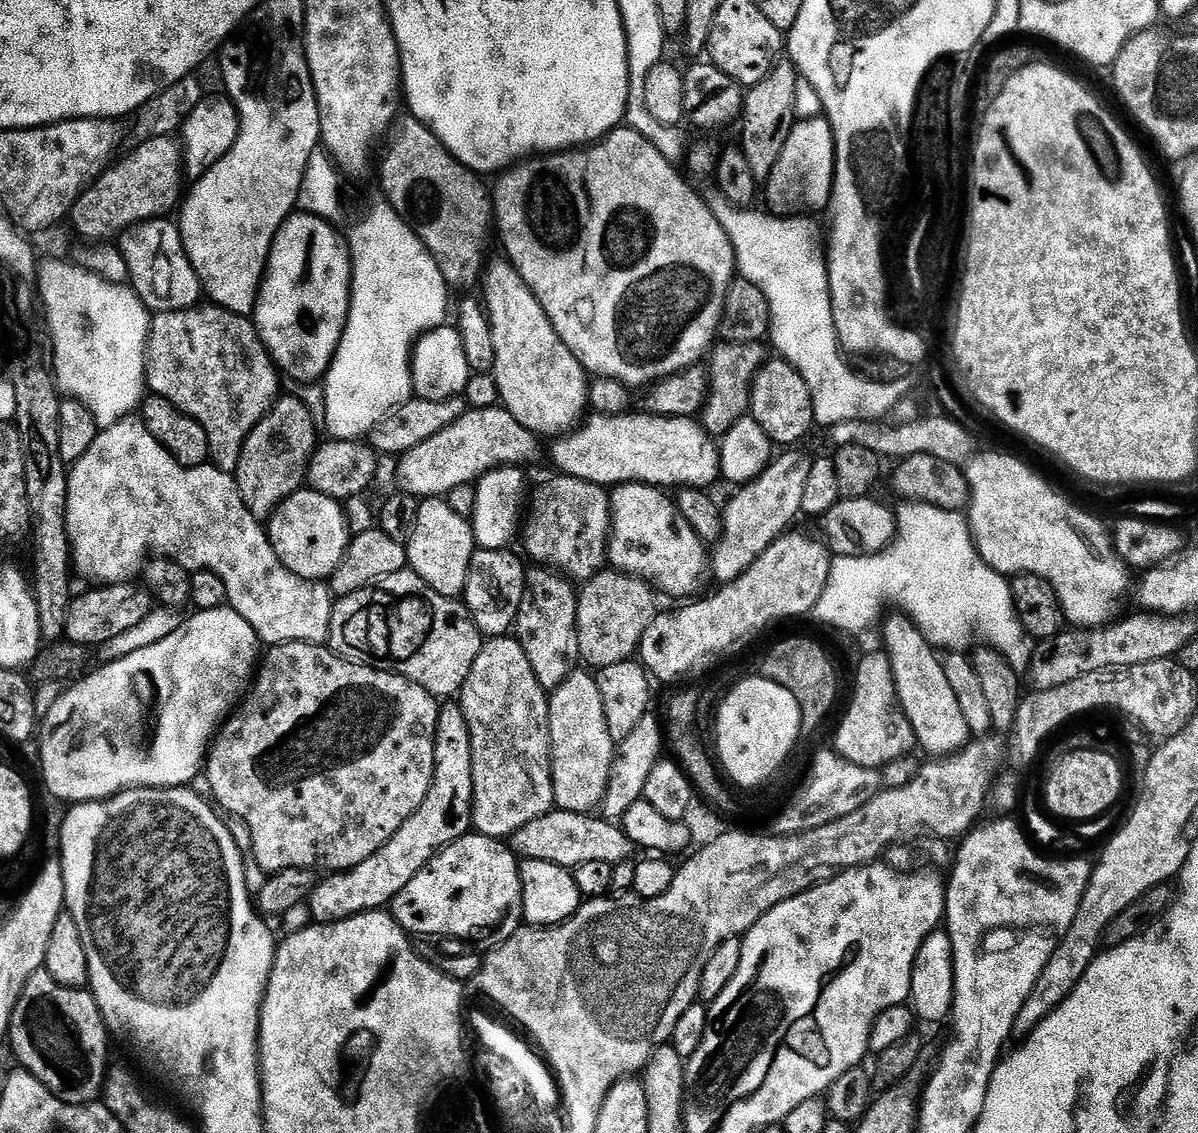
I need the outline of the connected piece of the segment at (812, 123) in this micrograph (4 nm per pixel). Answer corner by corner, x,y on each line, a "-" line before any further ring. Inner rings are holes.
827,117
798,120
766,183
769,211
783,216
796,216
805,209
825,211
831,203
835,172
836,143

